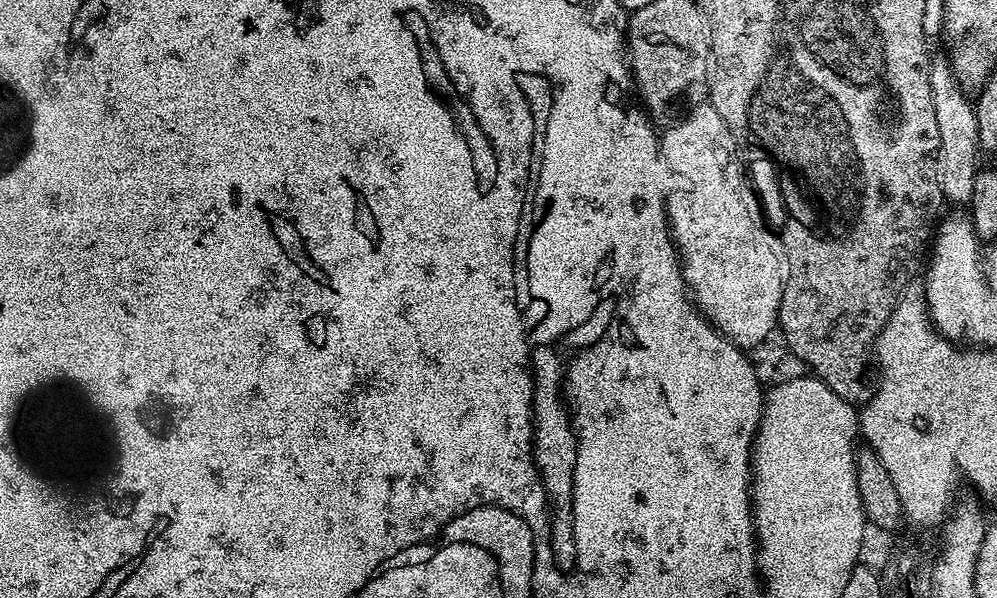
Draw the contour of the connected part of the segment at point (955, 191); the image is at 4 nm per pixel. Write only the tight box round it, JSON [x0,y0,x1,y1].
[928,59,981,205]

